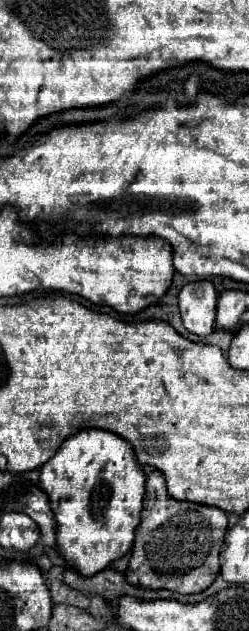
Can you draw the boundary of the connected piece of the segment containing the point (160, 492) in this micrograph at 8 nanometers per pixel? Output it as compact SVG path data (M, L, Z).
M150 468L142 522L136 528L136 540L132 546L126 580L142 588L166 588L180 594L196 594L206 590L220 572L218 556L226 528L228 520L224 510L216 506L174 500L166 490L162 472Z

